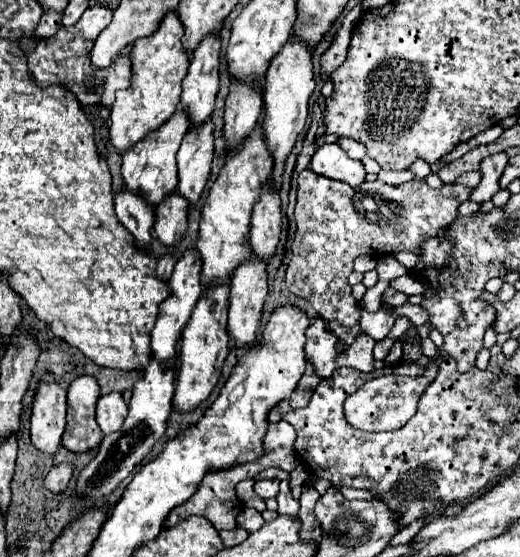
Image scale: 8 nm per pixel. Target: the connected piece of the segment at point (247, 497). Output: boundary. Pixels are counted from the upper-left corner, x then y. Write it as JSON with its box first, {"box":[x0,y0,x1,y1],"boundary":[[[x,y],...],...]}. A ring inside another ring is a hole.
{"box":[236,480,266,512],"boundary":[[[254,480],[240,482],[240,484],[236,486],[236,494],[238,494],[238,498],[244,502],[244,506],[254,508],[254,510],[258,510],[258,512],[264,512],[264,510],[266,510],[264,500],[262,500],[260,496],[256,496],[256,492],[254,492]]]}

